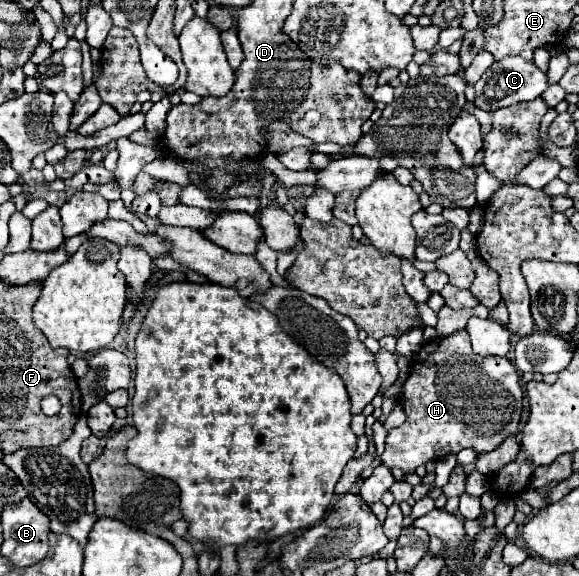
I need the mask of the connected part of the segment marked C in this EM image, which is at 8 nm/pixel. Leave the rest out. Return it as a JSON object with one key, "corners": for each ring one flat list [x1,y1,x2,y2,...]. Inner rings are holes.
{"corners":[[506,56,504,60,496,60,484,74,482,78,474,84,476,88,476,98,474,104,480,106,482,110,494,110,494,108,504,108,512,106,516,102,528,102,538,96,550,86,548,74,542,72,532,60,522,60,522,56]]}

